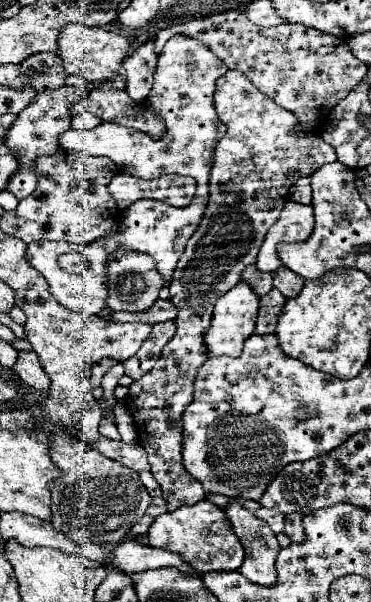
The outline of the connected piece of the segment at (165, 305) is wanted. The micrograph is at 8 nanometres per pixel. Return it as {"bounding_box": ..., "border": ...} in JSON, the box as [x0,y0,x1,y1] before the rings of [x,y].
{"bounding_box":[112,300,176,324],"border":[[[156,300],[154,306],[146,312],[114,312],[112,320],[114,322],[146,322],[146,324],[158,324],[166,320],[176,320],[176,306],[170,300]]]}

